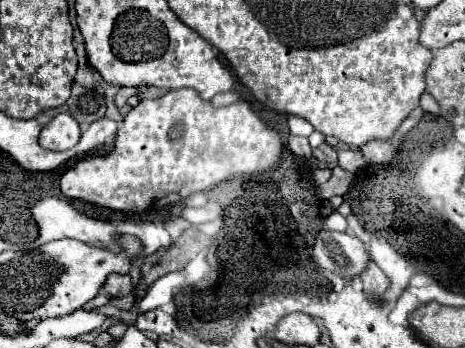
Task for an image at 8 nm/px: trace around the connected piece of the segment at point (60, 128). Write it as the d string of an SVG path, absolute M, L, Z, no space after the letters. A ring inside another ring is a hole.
M69 113L55 115L39 133L39 145L49 151L67 151L79 141L79 123Z

